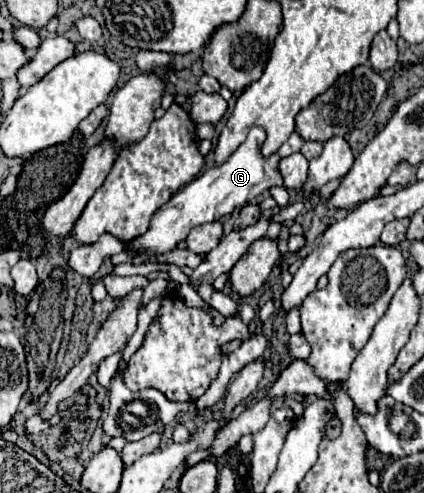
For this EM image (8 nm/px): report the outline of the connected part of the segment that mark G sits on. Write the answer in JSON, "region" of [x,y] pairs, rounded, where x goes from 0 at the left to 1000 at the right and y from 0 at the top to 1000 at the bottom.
{"region":[[[594,260],[585,268],[580,288],[528,333],[486,345],[462,365],[439,373],[425,389],[415,389],[363,434],[354,467],[340,479],[330,479],[311,491],[311,499],[316,499],[311,511],[316,515],[325,515],[335,507],[363,511],[363,515],[396,511],[396,507],[415,503],[415,495],[425,487],[434,487],[458,458],[505,450],[505,446],[524,446],[528,438],[542,438],[552,426],[571,422],[575,414],[594,414],[594,406],[604,406],[618,389],[637,385],[642,377],[665,377],[665,361],[660,361],[656,341],[651,341],[656,325],[660,325],[656,308],[646,308],[632,320],[613,312],[623,280],[627,280],[623,260]]]}

